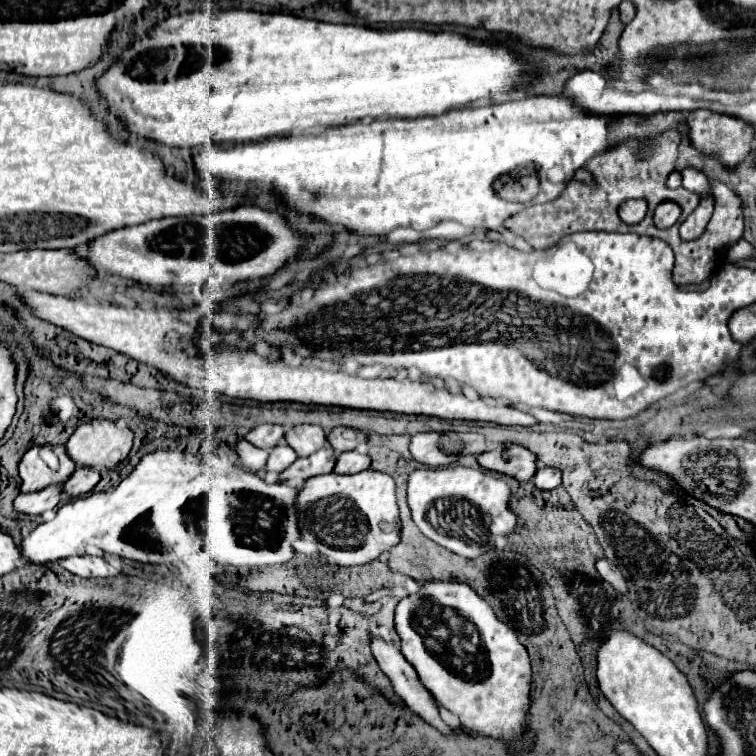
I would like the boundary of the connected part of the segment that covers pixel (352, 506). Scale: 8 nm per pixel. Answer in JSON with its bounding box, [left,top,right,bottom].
[296,451,400,565]

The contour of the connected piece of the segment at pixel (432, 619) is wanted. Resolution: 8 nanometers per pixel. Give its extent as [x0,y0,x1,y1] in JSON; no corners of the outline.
[370,579,532,749]

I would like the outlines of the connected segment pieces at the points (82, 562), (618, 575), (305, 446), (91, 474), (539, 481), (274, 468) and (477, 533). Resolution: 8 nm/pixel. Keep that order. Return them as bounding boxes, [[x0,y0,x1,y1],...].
[[60,555,120,579],[596,559,628,593],[284,425,328,457],[62,467,100,499],[532,467,562,491],[266,443,296,473],[408,465,518,559]]

